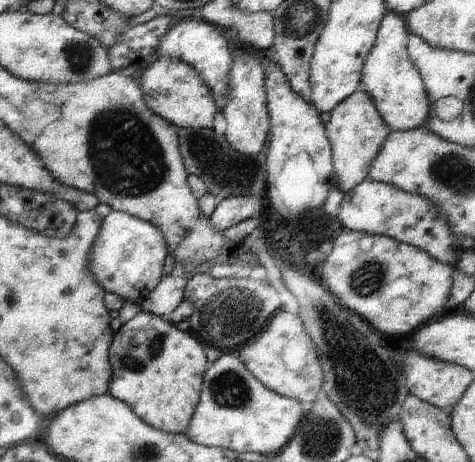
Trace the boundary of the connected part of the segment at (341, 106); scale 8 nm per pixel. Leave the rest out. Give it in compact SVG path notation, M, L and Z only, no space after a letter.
M358 88L349 98L344 98L324 116L326 135L333 152L333 168L338 178L338 189L349 194L360 182L368 179L371 162L379 154L392 128L381 118L367 91Z

